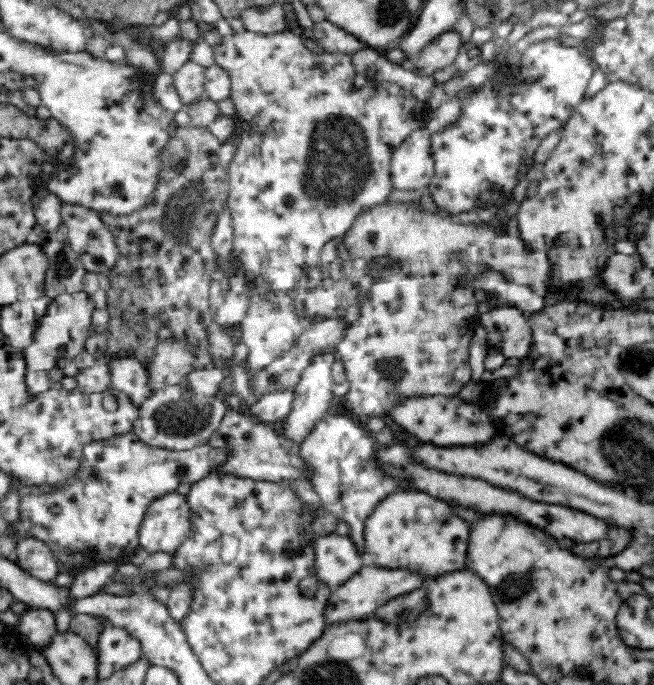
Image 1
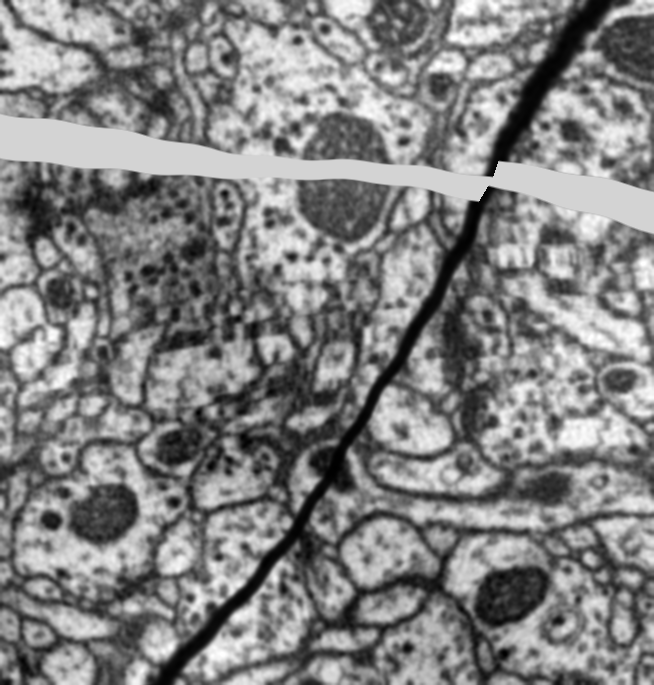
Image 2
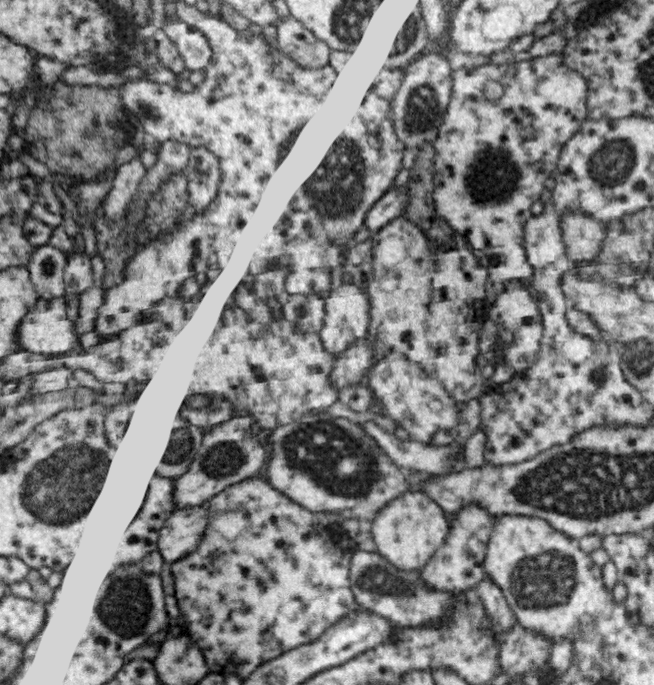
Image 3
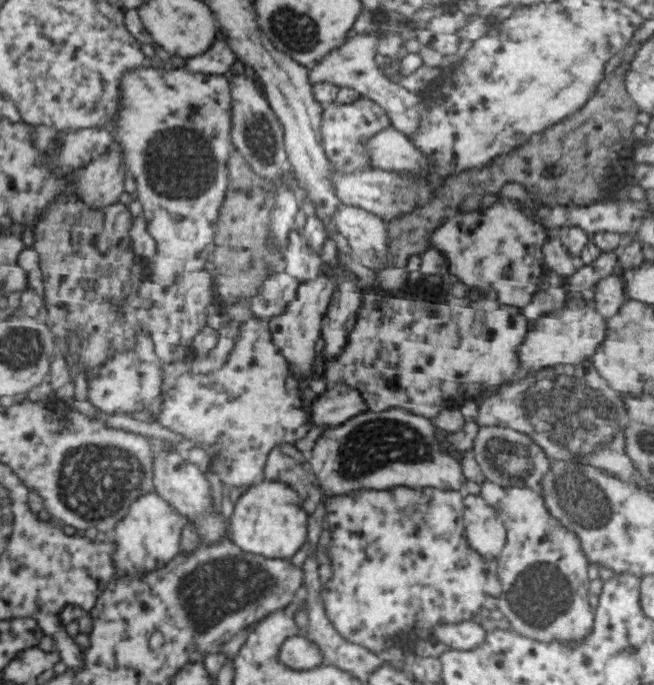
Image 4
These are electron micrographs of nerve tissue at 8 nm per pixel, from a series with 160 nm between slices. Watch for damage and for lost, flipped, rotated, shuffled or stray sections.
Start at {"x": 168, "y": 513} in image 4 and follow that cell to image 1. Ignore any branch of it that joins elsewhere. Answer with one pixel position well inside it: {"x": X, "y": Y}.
{"x": 560, "y": 610}

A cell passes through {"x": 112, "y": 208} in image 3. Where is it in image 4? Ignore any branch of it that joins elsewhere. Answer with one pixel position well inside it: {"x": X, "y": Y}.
{"x": 556, "y": 260}

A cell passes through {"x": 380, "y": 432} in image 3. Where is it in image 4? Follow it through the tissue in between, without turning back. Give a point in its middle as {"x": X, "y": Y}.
{"x": 340, "y": 403}

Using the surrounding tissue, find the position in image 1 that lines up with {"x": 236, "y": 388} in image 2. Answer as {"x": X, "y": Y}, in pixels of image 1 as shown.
{"x": 226, "y": 364}

